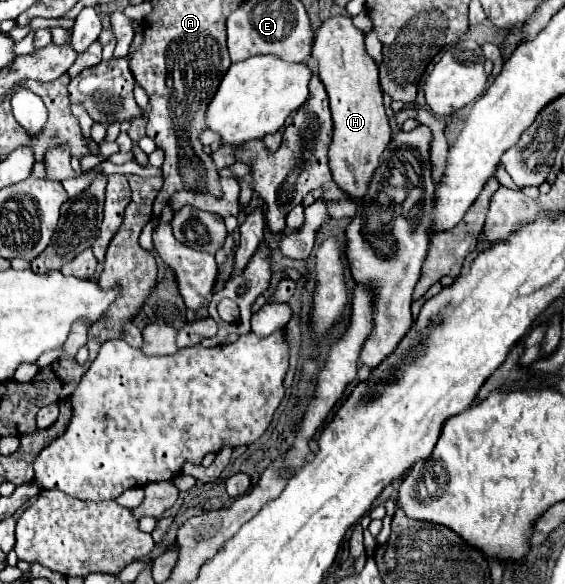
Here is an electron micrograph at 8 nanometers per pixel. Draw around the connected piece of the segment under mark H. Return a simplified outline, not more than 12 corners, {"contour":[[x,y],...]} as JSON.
{"contour":[[350,16],[314,32],[330,170],[366,194],[390,142],[378,66]]}

